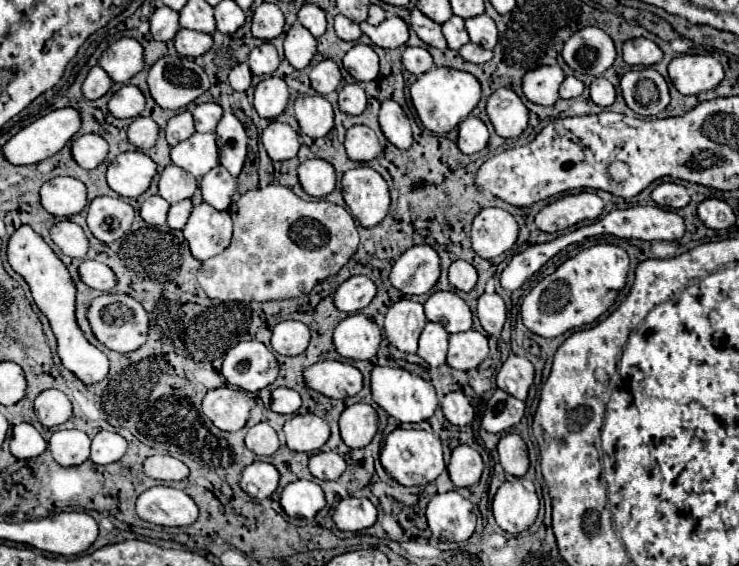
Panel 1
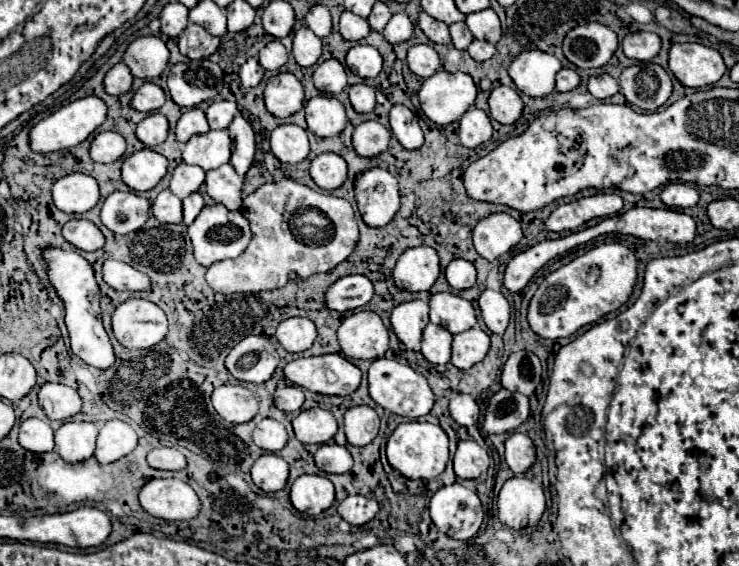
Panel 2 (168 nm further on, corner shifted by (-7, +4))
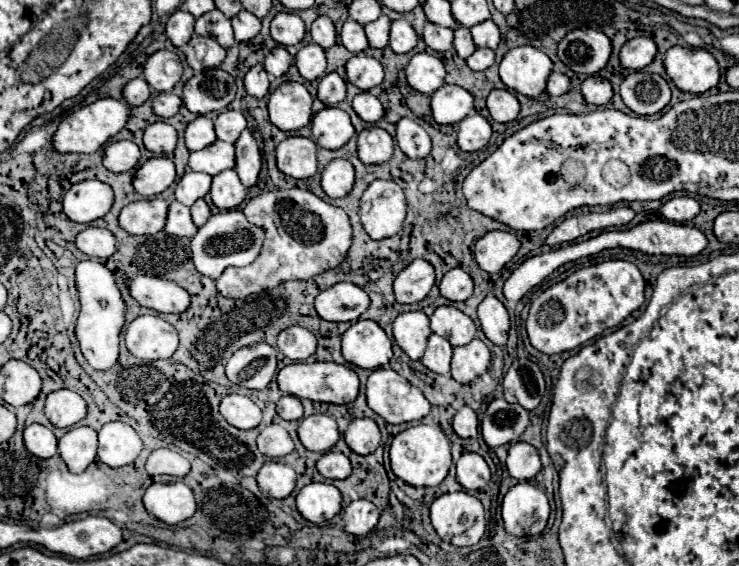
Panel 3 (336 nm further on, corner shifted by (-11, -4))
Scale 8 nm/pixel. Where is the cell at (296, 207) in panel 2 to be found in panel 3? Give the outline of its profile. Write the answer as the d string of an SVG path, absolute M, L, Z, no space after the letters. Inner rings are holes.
M270 190L252 198L244 210L246 218L264 230L264 246L258 258L244 268L226 268L216 280L216 290L224 298L246 298L250 294L276 288L288 280L310 280L328 268L340 266L352 246L352 226L348 214L314 196L310 190Z

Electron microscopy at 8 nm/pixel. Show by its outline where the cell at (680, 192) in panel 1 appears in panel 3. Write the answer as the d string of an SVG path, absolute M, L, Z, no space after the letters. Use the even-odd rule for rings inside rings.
M674 196L660 208L662 216L670 222L690 222L700 212L700 204L692 196Z

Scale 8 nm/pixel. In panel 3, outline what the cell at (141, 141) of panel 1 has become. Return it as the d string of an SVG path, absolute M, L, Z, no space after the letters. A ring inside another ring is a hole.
M154 122L144 130L144 146L154 154L170 154L176 146L178 134L168 122Z

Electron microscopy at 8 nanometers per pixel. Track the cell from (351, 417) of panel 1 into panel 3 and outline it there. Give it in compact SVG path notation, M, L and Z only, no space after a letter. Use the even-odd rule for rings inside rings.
M356 418L344 432L344 440L352 452L366 456L380 446L380 428L372 418Z

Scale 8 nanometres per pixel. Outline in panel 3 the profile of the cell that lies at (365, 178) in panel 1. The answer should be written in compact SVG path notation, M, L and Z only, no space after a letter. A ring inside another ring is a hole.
M374 180L360 198L360 220L372 240L394 236L406 218L402 188L392 180Z

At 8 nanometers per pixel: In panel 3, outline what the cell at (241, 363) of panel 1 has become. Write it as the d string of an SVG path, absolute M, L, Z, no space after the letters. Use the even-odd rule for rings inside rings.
M264 342L240 348L226 364L226 376L232 384L254 390L266 388L276 372L276 350Z

